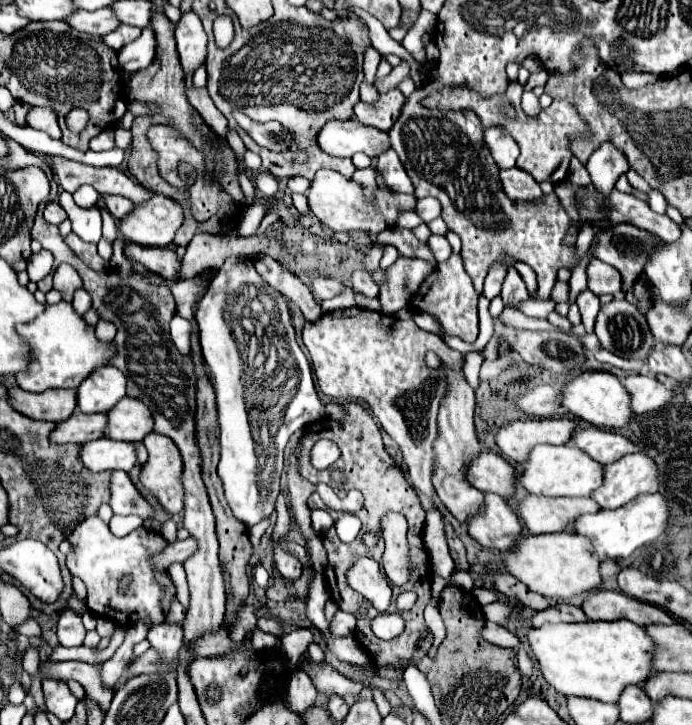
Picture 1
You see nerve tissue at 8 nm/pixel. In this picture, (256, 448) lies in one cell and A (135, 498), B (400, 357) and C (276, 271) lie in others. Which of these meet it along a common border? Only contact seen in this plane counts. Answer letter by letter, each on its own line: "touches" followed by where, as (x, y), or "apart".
A: apart
B: touches (313, 376)
C: touches (269, 284)

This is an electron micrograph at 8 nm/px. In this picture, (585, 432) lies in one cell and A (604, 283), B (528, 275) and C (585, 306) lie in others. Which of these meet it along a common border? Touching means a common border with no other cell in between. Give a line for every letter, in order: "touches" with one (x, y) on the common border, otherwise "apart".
A: apart
B: apart
C: apart

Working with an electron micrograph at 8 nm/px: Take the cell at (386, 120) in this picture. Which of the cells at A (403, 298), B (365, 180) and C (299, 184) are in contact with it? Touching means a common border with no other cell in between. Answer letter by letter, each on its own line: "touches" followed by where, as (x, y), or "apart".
A: apart
B: apart
C: apart

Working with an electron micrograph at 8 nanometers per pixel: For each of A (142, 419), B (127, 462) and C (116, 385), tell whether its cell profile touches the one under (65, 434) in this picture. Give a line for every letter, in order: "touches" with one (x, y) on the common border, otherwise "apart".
A: touches (104, 426)
B: touches (90, 440)
C: touches (90, 413)

